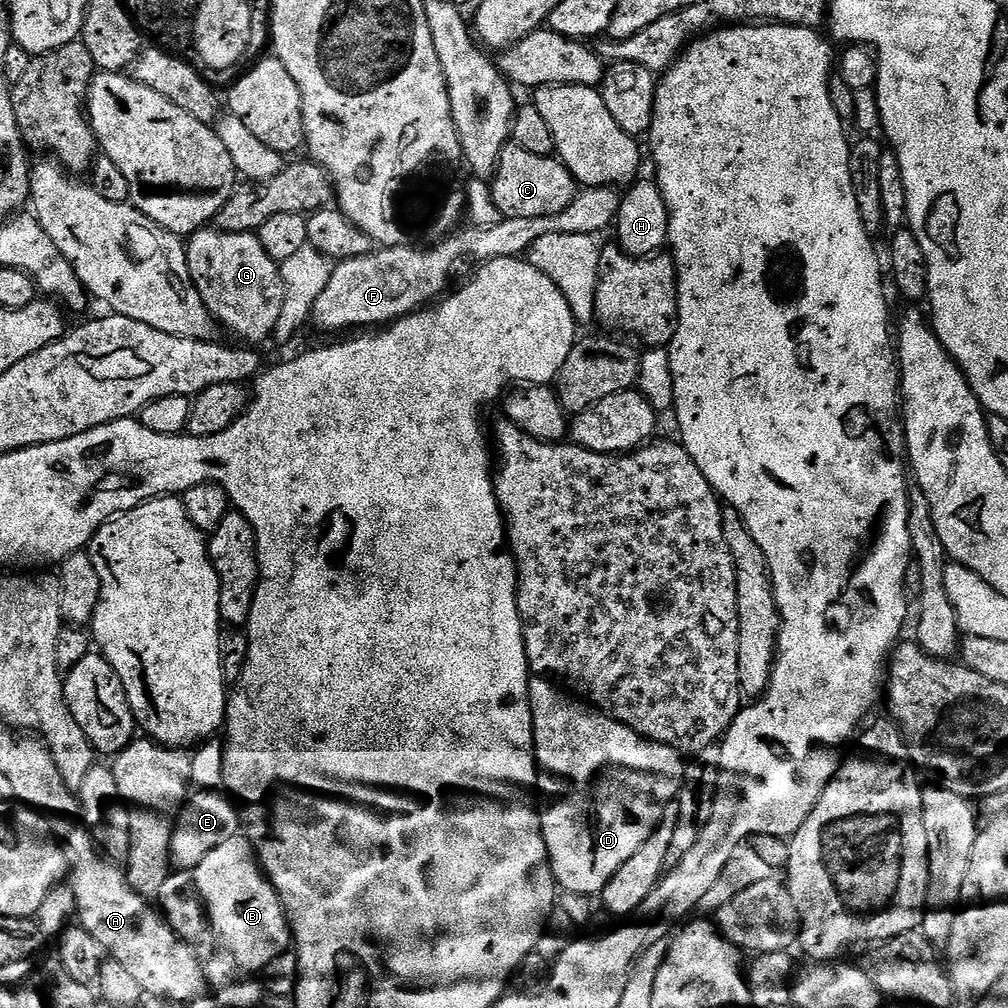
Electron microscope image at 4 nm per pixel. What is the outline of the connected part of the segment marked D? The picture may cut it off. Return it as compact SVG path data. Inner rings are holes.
M529 679L528 701L532 711L532 744L536 748L536 762L541 773L549 772L552 775L541 775L538 780L538 788L539 791L544 791L548 796L556 796L540 812L540 832L544 835L546 842L548 864L552 867L552 876L563 891L565 888L566 891L573 892L576 896L595 897L606 886L606 882L610 882L610 878L614 878L614 873L639 850L642 842L646 842L646 838L650 838L650 834L656 829L662 818L664 807L675 801L684 781L685 761L682 759L681 753L676 752L670 746L639 736L637 732L630 730L625 724L615 720L614 717L606 716L603 712L591 706L585 706L579 699L573 698L567 691L561 690L553 684L551 680Z

